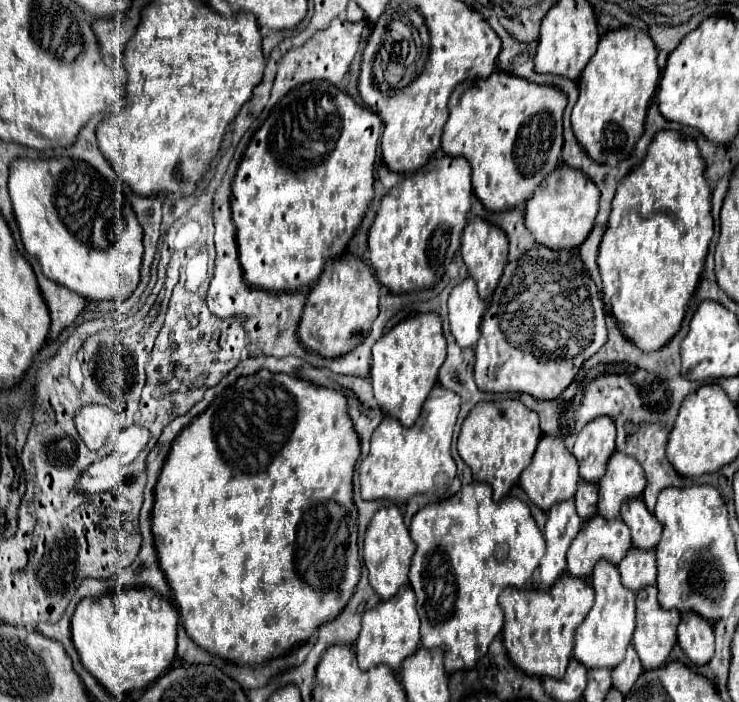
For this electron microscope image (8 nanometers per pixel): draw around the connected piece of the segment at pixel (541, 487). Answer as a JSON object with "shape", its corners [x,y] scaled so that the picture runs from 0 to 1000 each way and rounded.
{"shape":[[[735,621],[724,644],[724,655],[708,670],[705,678],[705,692],[719,709],[719,715],[729,721],[735,729],[743,729],[746,721],[762,712],[773,712],[781,701],[781,689],[783,689],[783,658],[778,655],[778,650],[765,638],[762,627]]]}

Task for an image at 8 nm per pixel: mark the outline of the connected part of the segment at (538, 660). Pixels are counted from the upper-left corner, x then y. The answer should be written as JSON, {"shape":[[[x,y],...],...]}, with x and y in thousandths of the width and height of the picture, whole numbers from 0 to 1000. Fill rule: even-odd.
{"shape":[[[762,818],[751,835],[740,840],[700,840],[686,838],[678,846],[678,863],[683,872],[681,917],[694,946],[713,963],[748,963],[765,960],[775,932],[778,897],[794,877],[802,860],[802,838],[794,826],[778,826]]]}

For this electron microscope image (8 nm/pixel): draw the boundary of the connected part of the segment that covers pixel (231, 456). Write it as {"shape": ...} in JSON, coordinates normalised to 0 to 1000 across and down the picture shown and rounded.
{"shape":[[[353,527],[342,536],[329,536],[304,553],[302,561],[296,561],[288,575],[237,624],[210,692],[207,764],[215,786],[215,806],[226,821],[237,860],[248,880],[248,892],[269,923],[315,946],[353,946],[359,940],[391,932],[396,923],[415,915],[434,889],[459,877],[470,855],[478,849],[488,818],[483,795],[483,724],[478,724],[475,687],[486,647],[486,618],[470,593],[470,573],[464,570],[461,558],[361,527]]]}

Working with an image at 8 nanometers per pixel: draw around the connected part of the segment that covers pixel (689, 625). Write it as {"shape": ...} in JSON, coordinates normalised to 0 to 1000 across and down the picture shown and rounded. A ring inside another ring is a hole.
{"shape":[[[927,872],[922,877],[916,915],[938,946],[951,949],[965,934],[965,920],[968,920],[965,892],[957,889],[949,877],[940,877],[938,872]]]}

